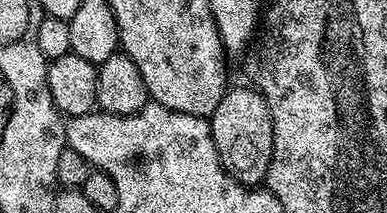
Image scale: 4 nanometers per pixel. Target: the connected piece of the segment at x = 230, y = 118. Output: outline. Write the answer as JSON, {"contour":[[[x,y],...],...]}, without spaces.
{"contour":[[[252,86],[230,87],[219,106],[215,106],[209,125],[215,150],[225,171],[234,176],[240,184],[260,185],[269,169],[273,149],[273,123],[267,102],[261,97],[261,93]]]}

